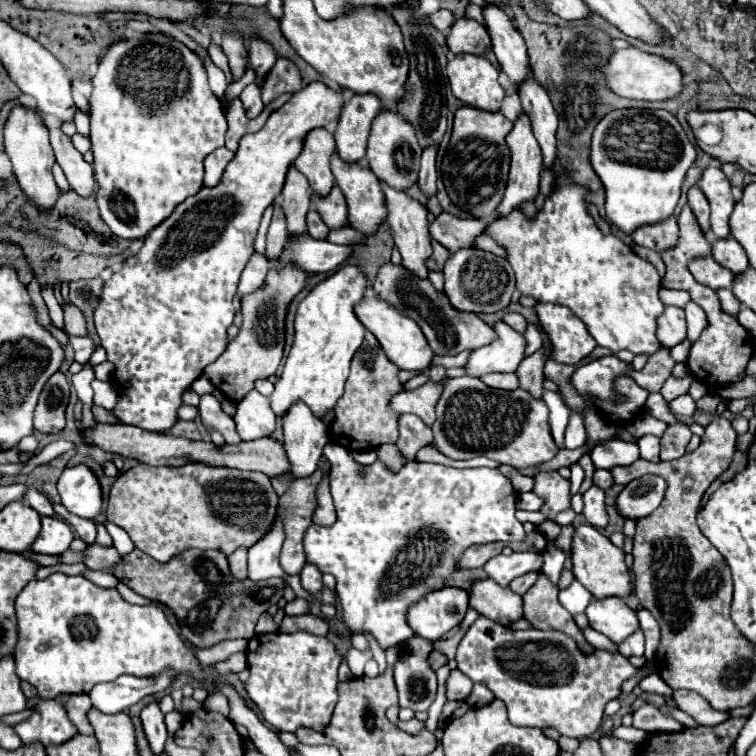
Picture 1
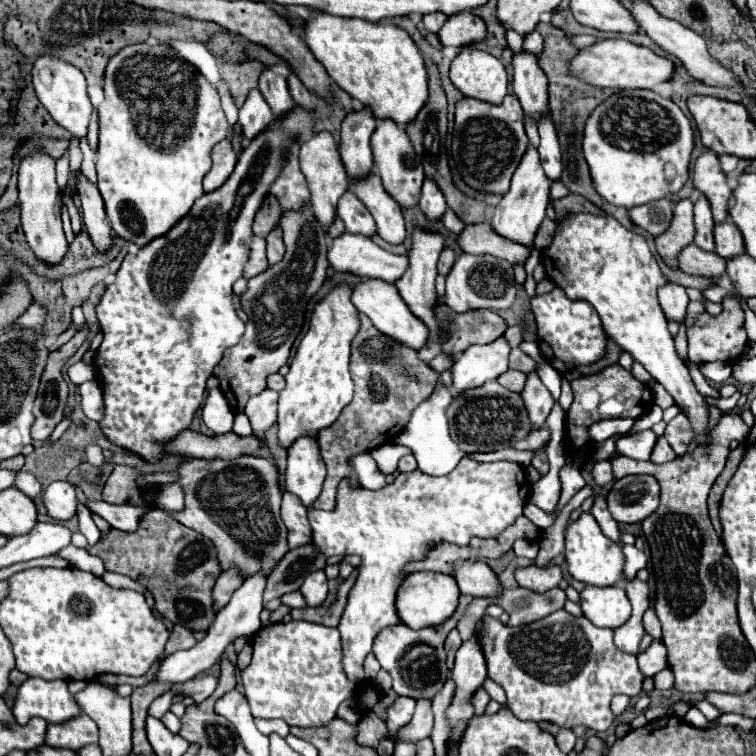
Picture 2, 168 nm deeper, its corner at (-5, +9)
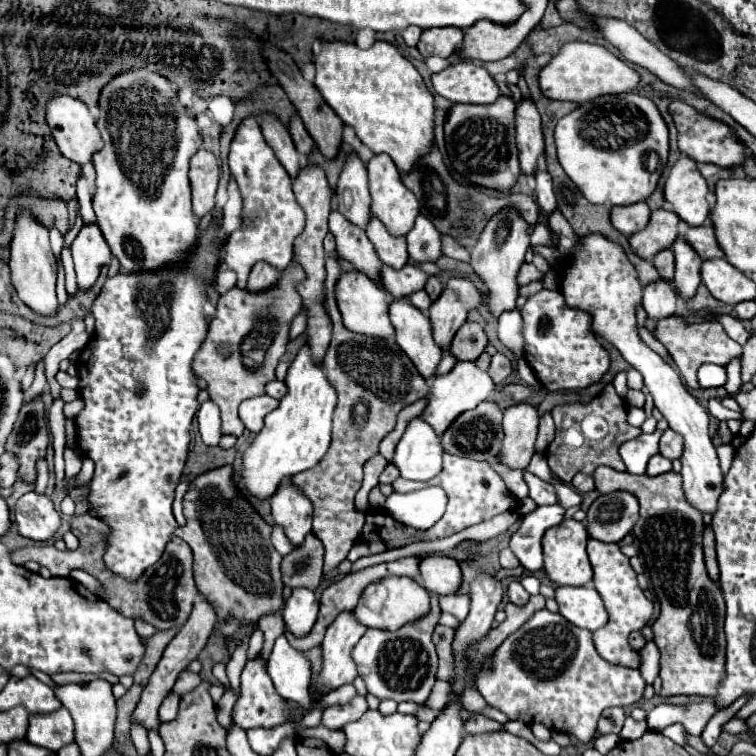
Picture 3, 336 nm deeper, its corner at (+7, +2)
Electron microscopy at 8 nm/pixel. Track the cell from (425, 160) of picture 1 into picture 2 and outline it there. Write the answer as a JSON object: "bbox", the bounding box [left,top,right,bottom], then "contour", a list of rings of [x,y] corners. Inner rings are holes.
{"bbox":[420,178,446,220],"contour":[[[426,178],[424,184],[422,184],[420,208],[422,208],[422,212],[424,212],[430,220],[442,218],[442,214],[444,214],[444,210],[446,210],[444,194],[442,194],[442,190],[440,190],[440,186],[436,184],[434,178]]]}

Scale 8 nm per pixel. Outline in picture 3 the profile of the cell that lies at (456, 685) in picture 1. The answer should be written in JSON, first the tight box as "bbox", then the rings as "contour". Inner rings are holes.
{"bbox":[464,715,504,733],"contour":[[[474,715],[466,725],[464,729],[468,733],[492,733],[492,731],[504,731],[504,725],[498,723],[498,721],[492,721],[484,715]]]}

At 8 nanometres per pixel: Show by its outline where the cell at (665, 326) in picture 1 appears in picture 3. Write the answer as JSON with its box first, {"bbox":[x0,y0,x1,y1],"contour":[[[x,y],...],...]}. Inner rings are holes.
{"bbox":[642,279,678,319],"contour":[[[658,279],[658,281],[652,281],[650,285],[646,285],[644,295],[642,295],[642,307],[646,309],[648,317],[664,319],[664,317],[674,315],[676,299],[678,297],[676,297],[670,281]]]}

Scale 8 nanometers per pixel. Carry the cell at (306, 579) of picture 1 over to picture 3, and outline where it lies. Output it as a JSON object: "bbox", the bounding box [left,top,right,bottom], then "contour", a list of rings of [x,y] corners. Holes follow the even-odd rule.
{"bbox":[282,589,318,637],"contour":[[[294,589],[282,609],[286,629],[296,637],[306,637],[310,633],[316,615],[318,615],[318,601],[312,589]]]}

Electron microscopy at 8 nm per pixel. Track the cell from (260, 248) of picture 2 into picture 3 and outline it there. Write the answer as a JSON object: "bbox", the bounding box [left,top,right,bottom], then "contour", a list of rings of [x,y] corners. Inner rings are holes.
{"bbox":[224,117,304,289],"contour":[[[254,117],[242,121],[230,147],[230,171],[242,195],[242,225],[236,229],[224,247],[224,265],[238,275],[238,287],[244,289],[250,269],[258,263],[270,263],[276,269],[284,269],[292,261],[292,241],[304,227],[304,211],[300,209],[292,181],[284,167],[268,147]]]}

